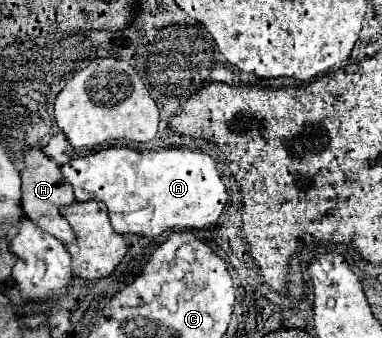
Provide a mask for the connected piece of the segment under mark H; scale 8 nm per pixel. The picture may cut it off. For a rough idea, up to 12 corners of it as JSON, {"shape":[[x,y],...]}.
{"shape":[[41,149],[23,157],[23,211],[61,243],[73,229],[59,213],[75,201]]}

